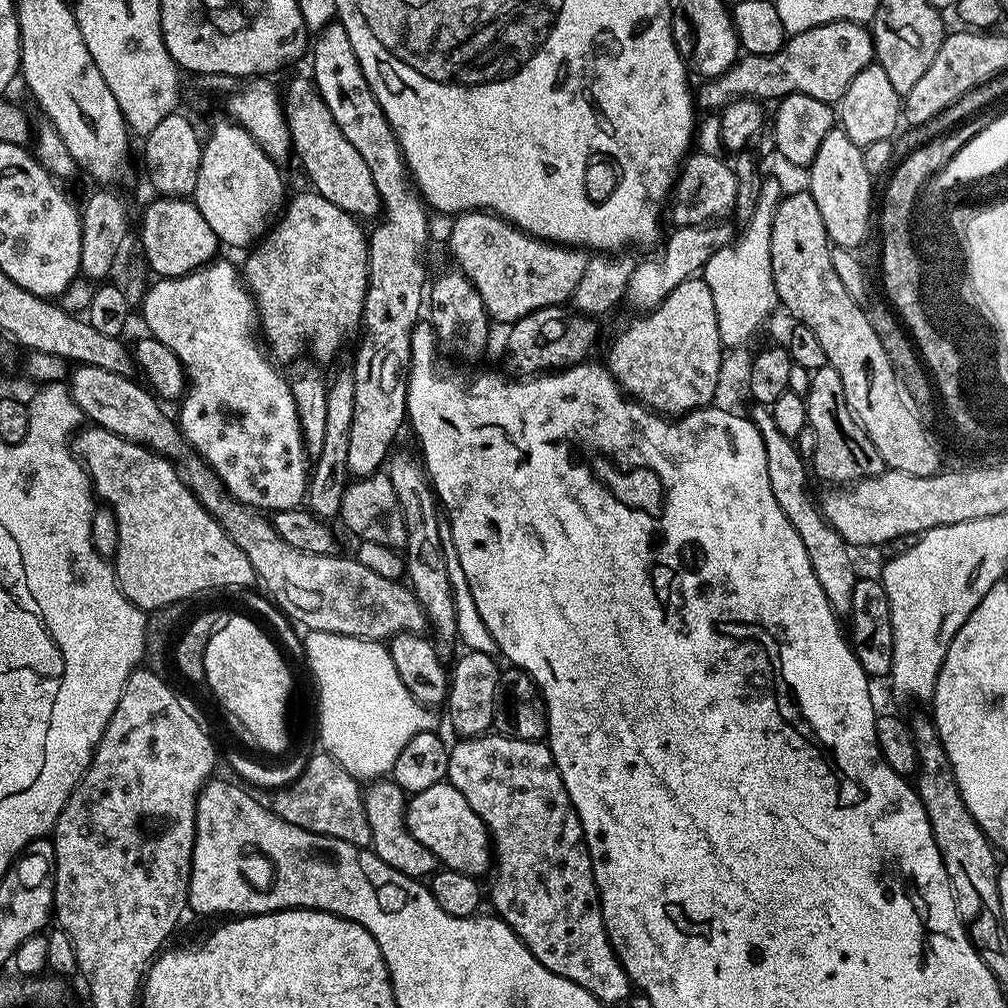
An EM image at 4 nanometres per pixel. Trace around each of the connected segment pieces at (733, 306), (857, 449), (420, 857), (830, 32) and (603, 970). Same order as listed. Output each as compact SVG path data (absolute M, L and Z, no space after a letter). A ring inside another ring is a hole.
M765 179L753 217L743 225L744 233L741 236L739 233L728 247L719 248L704 267L702 279L710 286L710 294L714 294L720 342L725 349L732 350L746 343L767 322L768 315L778 308L770 266L770 226L774 222L774 210L781 199L779 182Z
M825 366L809 375L806 403L808 424L814 428L817 443L810 457L810 468L815 475L817 472L822 479L829 480L827 483L832 486L851 486L858 480L865 480L868 476L878 476L885 471L884 459L880 457L878 450L874 450L874 442L870 442L866 430L857 422L852 411L848 409L846 390L842 390L842 378L838 378L838 370Z
M376 778L372 784L363 789L364 809L366 818L370 822L370 834L372 835L371 847L376 856L382 858L386 866L398 870L402 874L413 878L428 878L437 871L438 861L435 854L422 846L410 834L410 830L404 821L406 811L406 793L391 780L391 778Z
M834 21L814 26L805 32L789 35L774 54L745 55L737 59L730 70L701 83L704 85L698 88L698 104L701 109L719 110L732 100L755 98L769 102L790 94L810 94L810 98L835 105L842 94L846 94L846 86L851 80L873 60L872 34L863 23Z
M503 736L502 739L496 740L496 835L490 838L490 843L494 853L494 863L490 868L491 876L493 875L491 911L510 925L514 934L519 936L522 943L530 950L530 954L534 954L534 958L538 958L538 962L542 962L542 966L546 966L546 970L582 986L582 990L586 990L591 996L598 998L605 1006L622 1003L631 992L634 992L634 985L628 979L626 970L621 966L616 951L612 949L612 943L604 925L604 915L600 909L600 892L596 889L592 859L584 841L584 831L580 825L578 814L570 802L570 794L566 794L562 774L554 762L552 751L548 748L547 743L539 740L519 740L513 736Z

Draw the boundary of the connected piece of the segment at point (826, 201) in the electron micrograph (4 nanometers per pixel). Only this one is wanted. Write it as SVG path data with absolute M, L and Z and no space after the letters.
M833 126L830 134L822 138L822 146L818 146L818 154L810 165L812 173L808 176L807 187L814 202L818 202L818 210L822 214L822 222L828 231L828 239L837 248L849 250L859 249L859 244L868 236L868 219L873 219L872 184L874 177L866 174L866 166L862 162L863 151L844 133L844 129Z

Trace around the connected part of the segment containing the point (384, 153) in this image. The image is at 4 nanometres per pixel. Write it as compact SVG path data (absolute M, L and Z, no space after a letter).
M339 22L327 24L326 27L319 29L315 33L314 39L310 44L310 56L312 52L312 73L310 79L316 86L322 102L326 102L326 106L330 110L330 114L334 118L334 122L338 126L338 130L342 130L342 134L346 138L346 142L350 142L350 146L354 146L354 150L358 150L358 154L362 154L362 162L366 162L367 168L370 170L371 177L374 178L374 186L378 188L380 195L381 213L375 221L376 229L370 232L368 236L368 288L364 292L364 318L362 321L362 331L360 336L360 349L356 352L356 361L350 365L350 371L354 378L354 422L350 422L350 447L346 450L346 462L348 463L348 472L353 477L359 478L362 476L372 476L376 472L381 471L385 467L386 461L389 459L390 453L393 451L392 439L400 432L400 427L405 427L408 411L406 410L406 394L408 393L408 363L412 360L412 332L417 326L420 316L420 303L423 305L426 300L426 276L424 280L424 247L428 244L428 216L430 217L429 209L426 207L421 195L416 191L409 175L407 167L404 163L404 156L400 153L400 144L396 141L396 135L392 133L390 122L384 117L384 111L378 106L378 102L374 98L374 94L370 90L370 86L366 82L366 78L362 74L362 70L358 66L358 58L354 54L354 46L350 46L350 34L346 34L346 30Z

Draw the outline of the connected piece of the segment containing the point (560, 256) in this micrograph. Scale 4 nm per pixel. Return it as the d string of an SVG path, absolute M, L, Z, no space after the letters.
M483 210L462 212L453 220L456 221L448 232L448 248L456 259L455 267L476 287L493 321L501 320L504 326L511 326L534 310L555 308L571 301L589 262L583 251L539 240L501 216Z

